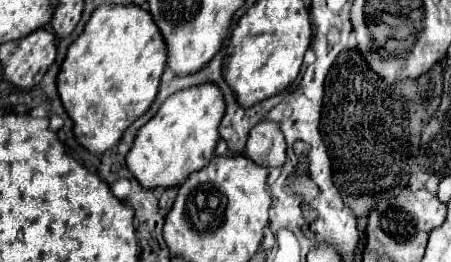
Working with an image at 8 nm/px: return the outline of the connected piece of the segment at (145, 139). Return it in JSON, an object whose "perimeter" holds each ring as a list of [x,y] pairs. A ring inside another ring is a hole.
{"perimeter":[[[204,84],[192,90],[180,90],[160,106],[156,116],[140,128],[136,142],[126,156],[126,166],[144,190],[174,188],[192,172],[204,168],[214,156],[218,142],[216,126],[224,116],[224,100],[214,84]]]}

